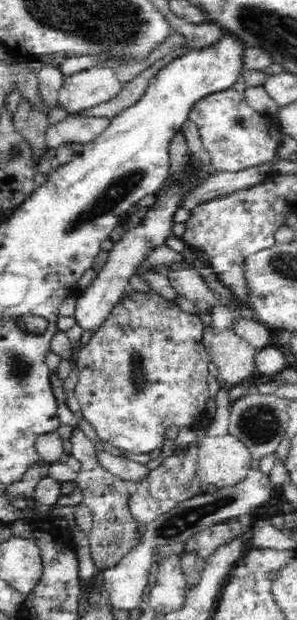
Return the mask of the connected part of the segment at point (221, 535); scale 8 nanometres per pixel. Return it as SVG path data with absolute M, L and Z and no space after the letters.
M238 517L230 518L227 522L207 526L199 535L189 539L185 545L185 551L199 551L199 555L206 561L206 558L221 543L229 542L235 536L243 536L246 529L241 526Z

